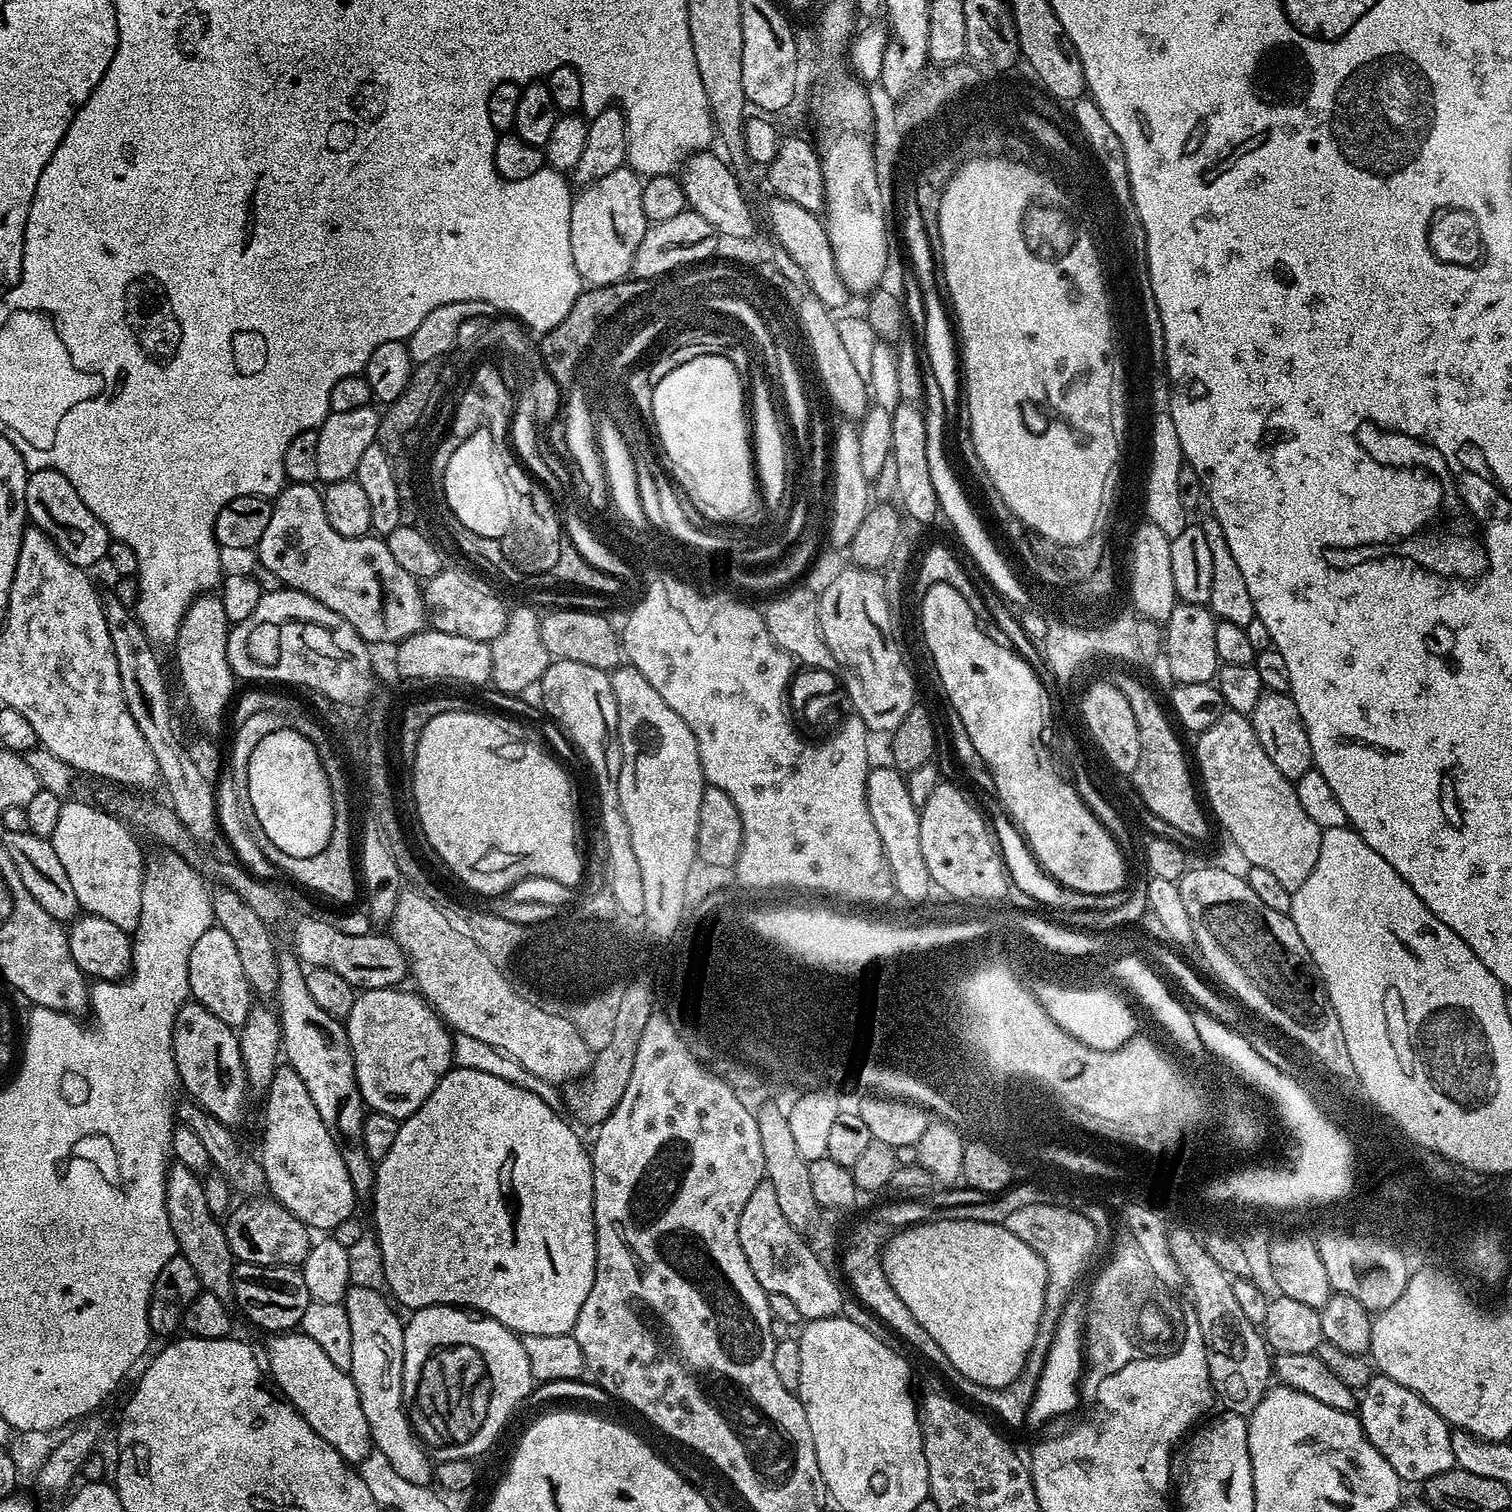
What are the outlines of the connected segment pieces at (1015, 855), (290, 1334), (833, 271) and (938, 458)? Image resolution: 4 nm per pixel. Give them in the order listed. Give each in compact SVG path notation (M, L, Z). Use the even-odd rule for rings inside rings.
M1007 814L999 815L991 817L990 827L996 837L1000 856L1008 868L1008 879L1023 893L1030 894L1037 905L1045 904L1048 908L1061 908L1064 912L1072 912L1071 914L1101 914L1100 912L1112 912L1115 908L1123 906L1125 895L1123 891L1090 894L1082 890L1067 888L1062 882L1058 882L1036 861L1036 857L1032 855L1032 850L1028 846L1028 841L1024 839L1024 833L1016 827L1012 817Z
M302 1330L282 1332L273 1335L269 1340L272 1341L268 1344L266 1368L270 1376L272 1371L271 1379L275 1387L279 1389L285 1400L291 1402L300 1411L302 1418L310 1422L314 1434L330 1442L330 1446L334 1446L334 1450L338 1450L338 1454L342 1454L342 1458L349 1464L358 1466L374 1451L374 1445L370 1425L366 1422L366 1414L362 1414L362 1398L358 1398L358 1390L351 1375L345 1369L334 1366L334 1362L330 1362L329 1356L322 1351L322 1346L318 1346L318 1342L314 1342L314 1338L310 1338Z
M772 198L768 204L768 220L770 231L777 242L787 244L790 258L798 262L805 277L810 281L811 295L821 300L830 310L837 310L850 299L848 287L842 282L838 274L838 266L834 262L834 250L830 246L828 232L824 229L824 220L810 210L802 210L798 202L790 202L779 198Z
M934 386L931 387L924 396L924 409L926 416L926 462L929 463L930 482L933 483L935 497L938 498L939 511L942 516L948 520L952 526L959 542L982 572L985 581L993 586L994 583L1006 580L1006 568L1002 562L1006 556L998 556L996 548L992 548L990 538L984 536L978 520L974 518L973 509L970 502L969 493L965 485L961 484L952 466L946 456L946 446L944 444L944 431L946 431L945 422L945 403L942 402L942 394Z

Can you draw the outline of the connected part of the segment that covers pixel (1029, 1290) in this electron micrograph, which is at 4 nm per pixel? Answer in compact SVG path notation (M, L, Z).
M932 1218L927 1223L901 1228L887 1237L880 1264L898 1298L906 1302L918 1326L942 1346L942 1354L946 1354L954 1370L968 1372L968 1376L980 1380L980 1384L1004 1384L1004 1380L1016 1376L1020 1356L1028 1352L1032 1332L1036 1332L1040 1292L1044 1292L1044 1268L1040 1268L1039 1254L1016 1238L1003 1223Z

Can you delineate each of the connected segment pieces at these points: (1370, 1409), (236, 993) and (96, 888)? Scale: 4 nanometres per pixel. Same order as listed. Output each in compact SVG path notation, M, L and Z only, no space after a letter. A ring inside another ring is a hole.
M1383 1374L1373 1375L1372 1381L1359 1393L1358 1415L1362 1430L1370 1438L1378 1454L1382 1454L1382 1458L1386 1458L1390 1466L1394 1466L1394 1474L1398 1474L1401 1482L1408 1480L1423 1482L1434 1478L1434 1474L1442 1474L1454 1467L1456 1463L1454 1450L1450 1450L1453 1429L1448 1421L1440 1417L1418 1393L1402 1386L1402 1382L1394 1382L1394 1378Z
M214 926L206 930L206 934L198 938L194 950L190 950L188 991L195 1003L206 1006L206 1010L210 1010L214 1018L222 1018L222 1022L229 1024L233 1030L240 1029L248 1020L254 1007L254 993L246 982L246 974L242 974L238 949L224 928Z
M71 800L61 803L58 827L50 839L74 886L74 894L78 894L80 907L87 915L106 918L124 932L135 933L142 910L145 853L140 853L140 844L132 837L133 829L123 821L92 802L79 804Z

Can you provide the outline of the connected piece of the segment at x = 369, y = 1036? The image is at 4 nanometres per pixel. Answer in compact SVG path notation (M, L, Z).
M397 986L361 991L346 1017L348 1041L354 1058L354 1074L365 1105L371 1111L393 1116L401 1122L414 1115L418 1106L426 1102L426 1098L435 1090L441 1078L453 1067L453 1033L448 1024L423 996L412 990L403 990L403 987Z

